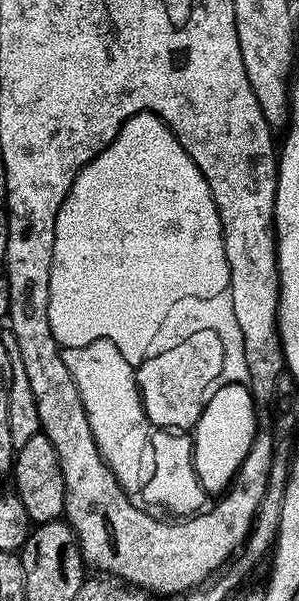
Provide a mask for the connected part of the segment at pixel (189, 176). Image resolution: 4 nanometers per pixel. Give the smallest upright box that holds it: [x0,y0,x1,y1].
[49,112,243,430]

